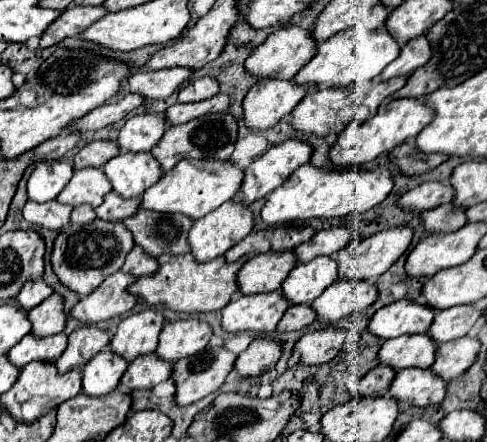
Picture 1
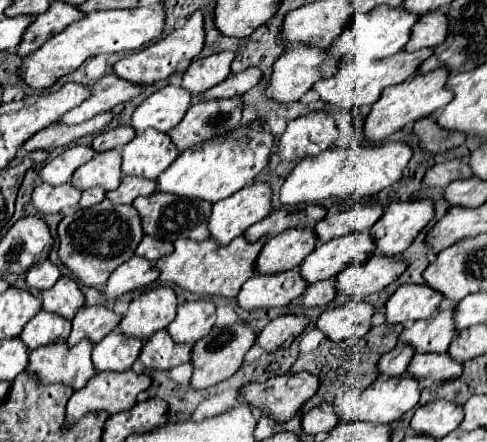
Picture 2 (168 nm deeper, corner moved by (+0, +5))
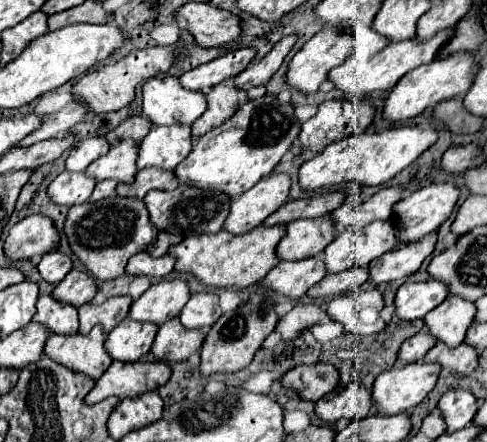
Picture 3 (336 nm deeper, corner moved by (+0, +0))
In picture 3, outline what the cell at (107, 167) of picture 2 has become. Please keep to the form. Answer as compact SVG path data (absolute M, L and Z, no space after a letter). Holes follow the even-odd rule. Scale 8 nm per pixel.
M124 139L118 145L114 145L106 155L102 155L94 163L90 163L86 173L90 177L94 177L96 181L116 179L120 183L132 183L134 175L138 173L136 159L134 159L134 167L132 167L132 157L136 151L138 151L138 141Z

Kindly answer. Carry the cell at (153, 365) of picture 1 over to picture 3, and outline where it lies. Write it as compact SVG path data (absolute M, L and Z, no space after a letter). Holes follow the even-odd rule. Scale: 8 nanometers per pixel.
M174 317L158 329L156 341L152 345L152 353L156 359L164 363L186 361L192 353L200 349L200 345L204 343L204 337L206 337L204 331L186 331L180 319Z

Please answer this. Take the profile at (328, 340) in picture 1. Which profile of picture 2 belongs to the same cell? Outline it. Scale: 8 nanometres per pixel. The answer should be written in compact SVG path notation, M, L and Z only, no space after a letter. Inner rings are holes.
M346 302L334 310L322 312L316 320L316 328L332 342L340 342L352 336L364 336L370 330L370 318L374 314L368 302Z

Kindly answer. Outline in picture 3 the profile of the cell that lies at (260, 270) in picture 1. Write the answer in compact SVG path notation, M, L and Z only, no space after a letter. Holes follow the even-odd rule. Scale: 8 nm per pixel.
M332 215L322 219L302 219L286 225L286 237L278 245L278 257L286 261L300 261L318 255L334 239L336 229Z

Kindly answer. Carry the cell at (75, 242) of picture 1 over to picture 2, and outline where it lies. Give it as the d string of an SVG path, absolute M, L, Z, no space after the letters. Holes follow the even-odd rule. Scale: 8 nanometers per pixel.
M102 200L92 208L76 210L74 214L64 216L64 220L58 224L58 236L60 262L80 280L80 284L102 288L108 276L134 256L134 250L140 244L144 232L140 226L140 216L132 206L116 206L108 200Z

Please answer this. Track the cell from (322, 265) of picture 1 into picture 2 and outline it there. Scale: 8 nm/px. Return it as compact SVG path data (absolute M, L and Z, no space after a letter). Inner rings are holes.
M368 230L352 232L318 246L300 266L300 274L308 284L334 278L350 264L364 264L376 246Z

